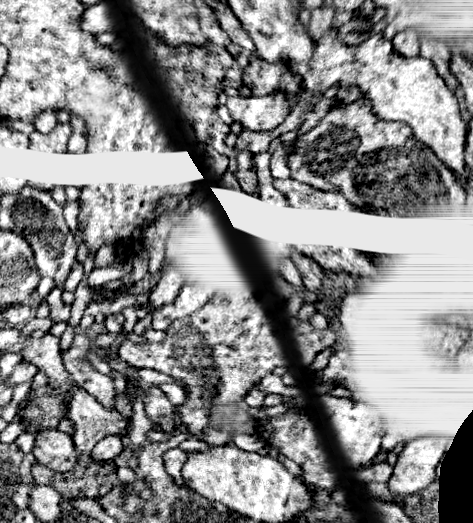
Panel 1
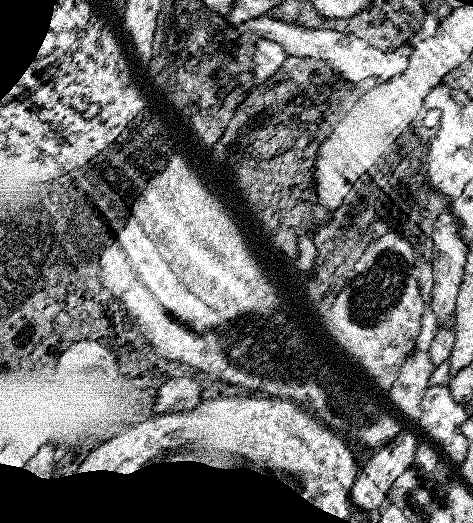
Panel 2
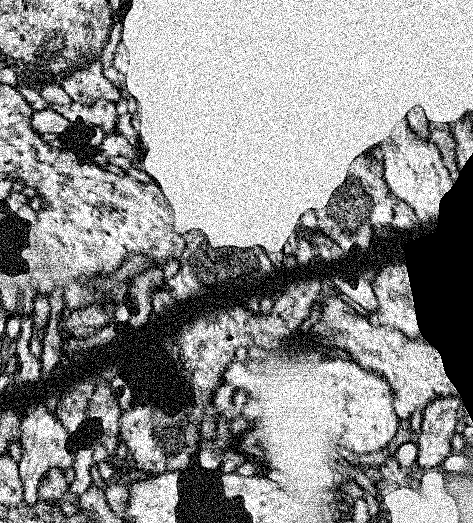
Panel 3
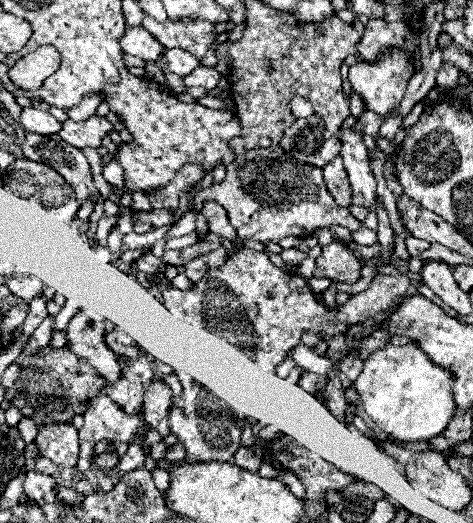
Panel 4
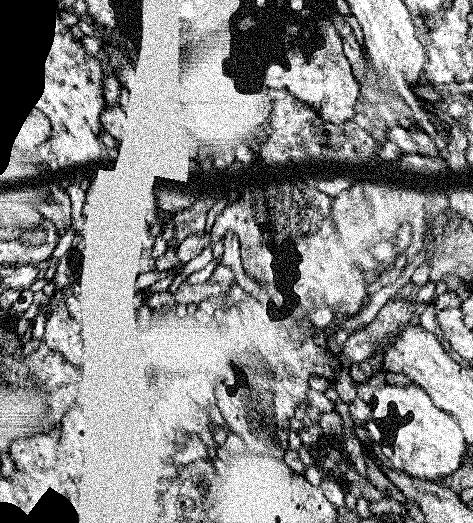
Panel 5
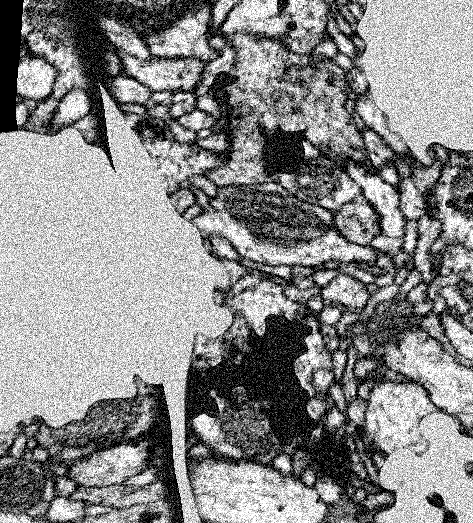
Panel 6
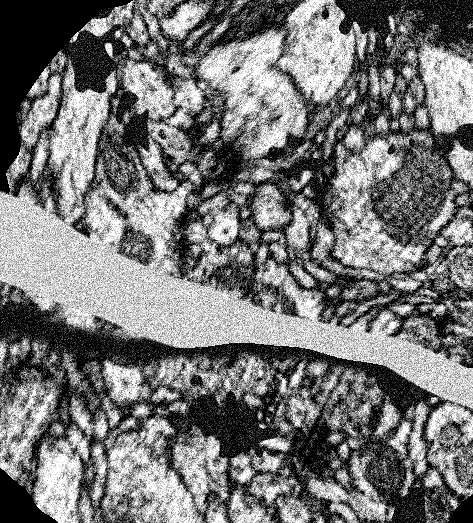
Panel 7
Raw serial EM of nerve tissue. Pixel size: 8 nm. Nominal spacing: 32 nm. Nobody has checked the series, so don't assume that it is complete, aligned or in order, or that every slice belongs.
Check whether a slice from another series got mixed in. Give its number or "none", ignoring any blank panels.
2

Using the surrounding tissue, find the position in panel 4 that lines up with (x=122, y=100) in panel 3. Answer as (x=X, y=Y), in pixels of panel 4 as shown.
(x=229, y=26)

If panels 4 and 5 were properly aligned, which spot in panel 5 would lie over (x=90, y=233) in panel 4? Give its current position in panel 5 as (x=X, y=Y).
(x=59, y=270)

